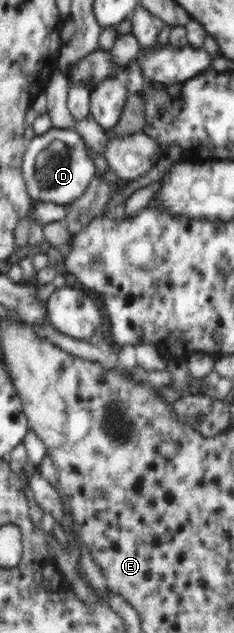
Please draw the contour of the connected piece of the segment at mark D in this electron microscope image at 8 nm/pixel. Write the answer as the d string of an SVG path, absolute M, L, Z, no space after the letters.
M53 127L44 135L28 141L21 169L28 193L34 201L67 205L84 195L90 182L99 175L87 148L81 135L72 128Z

